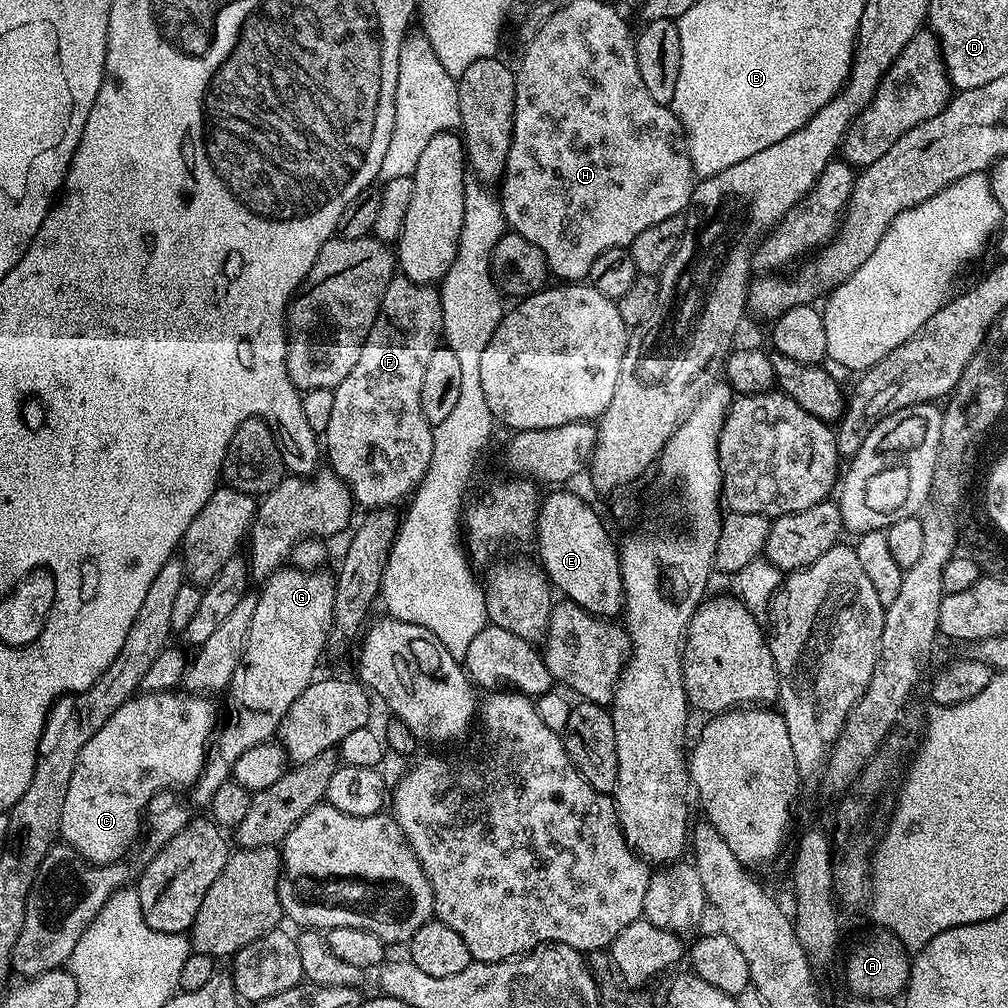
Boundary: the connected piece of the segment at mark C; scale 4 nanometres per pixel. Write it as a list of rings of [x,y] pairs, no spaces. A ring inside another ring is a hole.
[[[176,690],[166,692],[140,692],[127,700],[122,706],[118,706],[118,710],[114,710],[114,714],[108,716],[108,720],[98,730],[98,734],[94,734],[94,738],[90,738],[90,742],[86,742],[86,746],[82,746],[82,750],[78,754],[78,762],[74,766],[74,774],[70,778],[70,790],[66,794],[66,802],[62,806],[62,822],[60,823],[60,836],[63,843],[69,844],[74,850],[78,850],[78,854],[82,854],[91,864],[114,864],[125,859],[124,851],[131,846],[139,834],[140,828],[142,832],[142,817],[145,815],[148,803],[156,797],[159,792],[165,790],[180,790],[183,784],[195,785],[200,779],[200,772],[204,768],[204,757],[207,753],[209,743],[214,735],[214,729],[217,727],[216,708],[211,704],[209,697],[204,694],[183,694]]]

